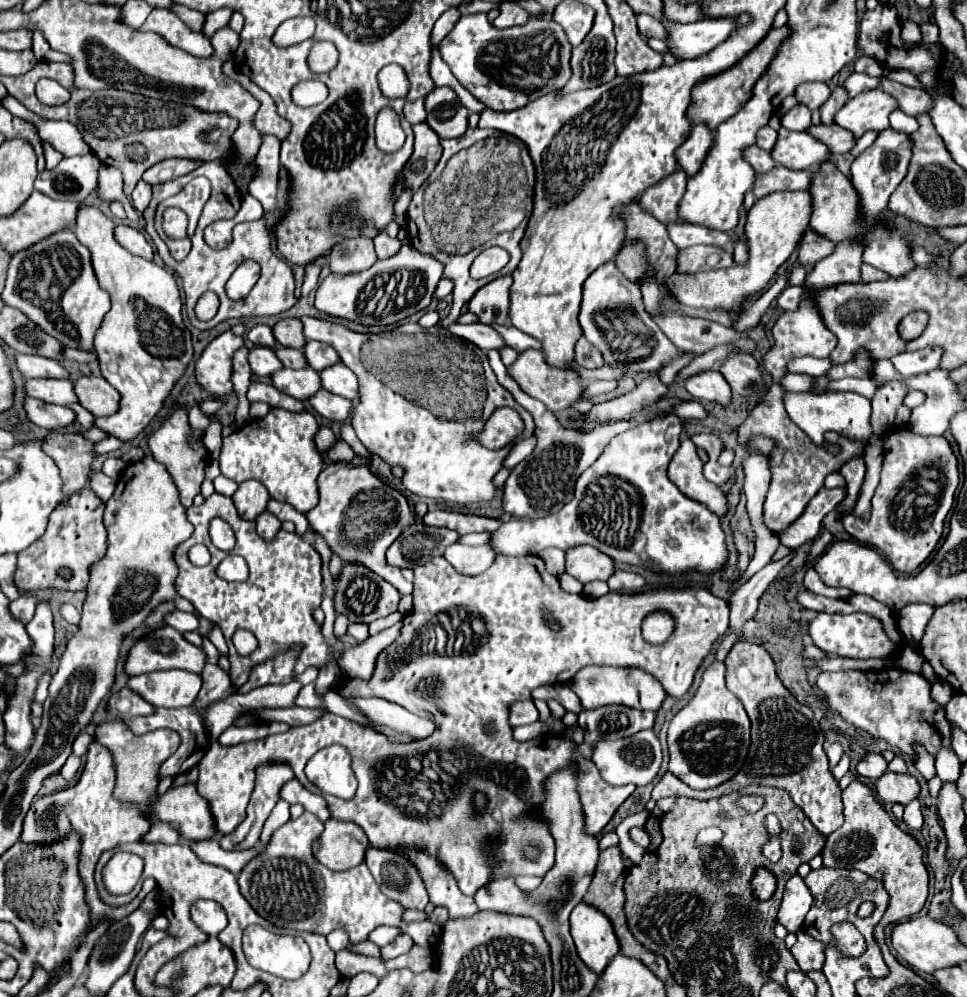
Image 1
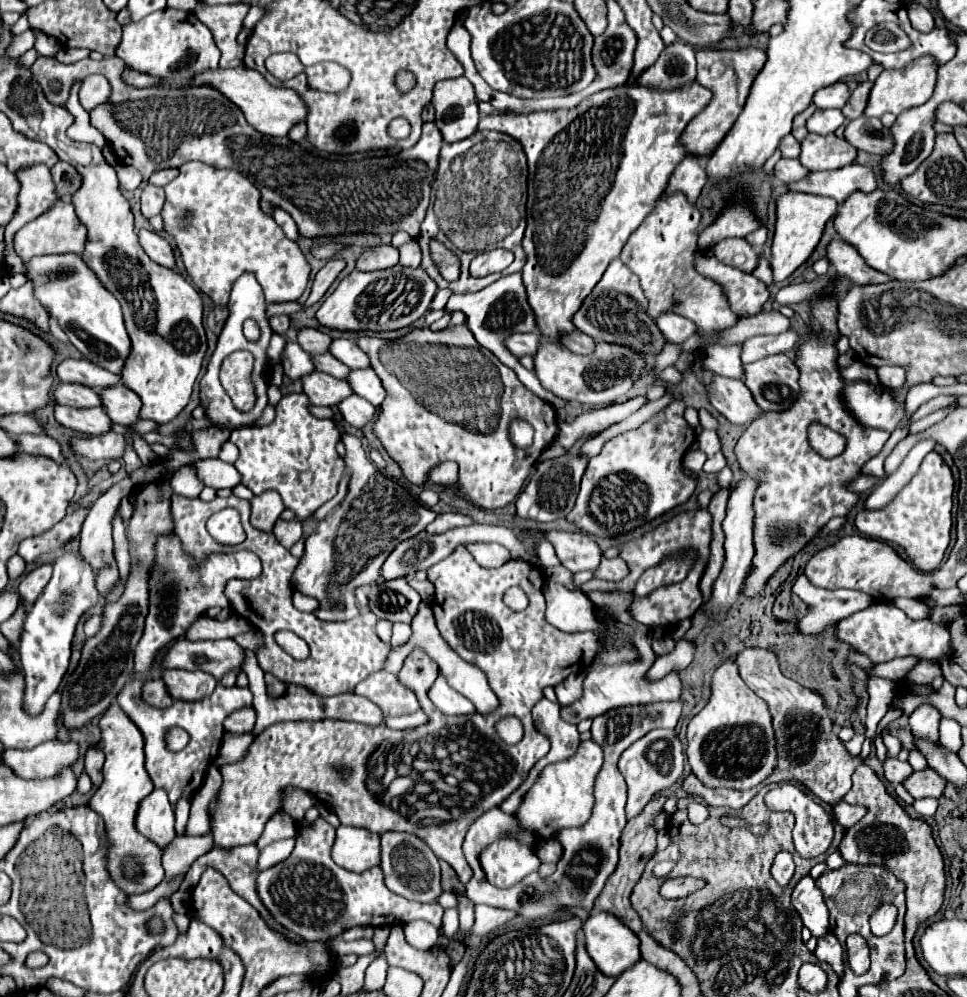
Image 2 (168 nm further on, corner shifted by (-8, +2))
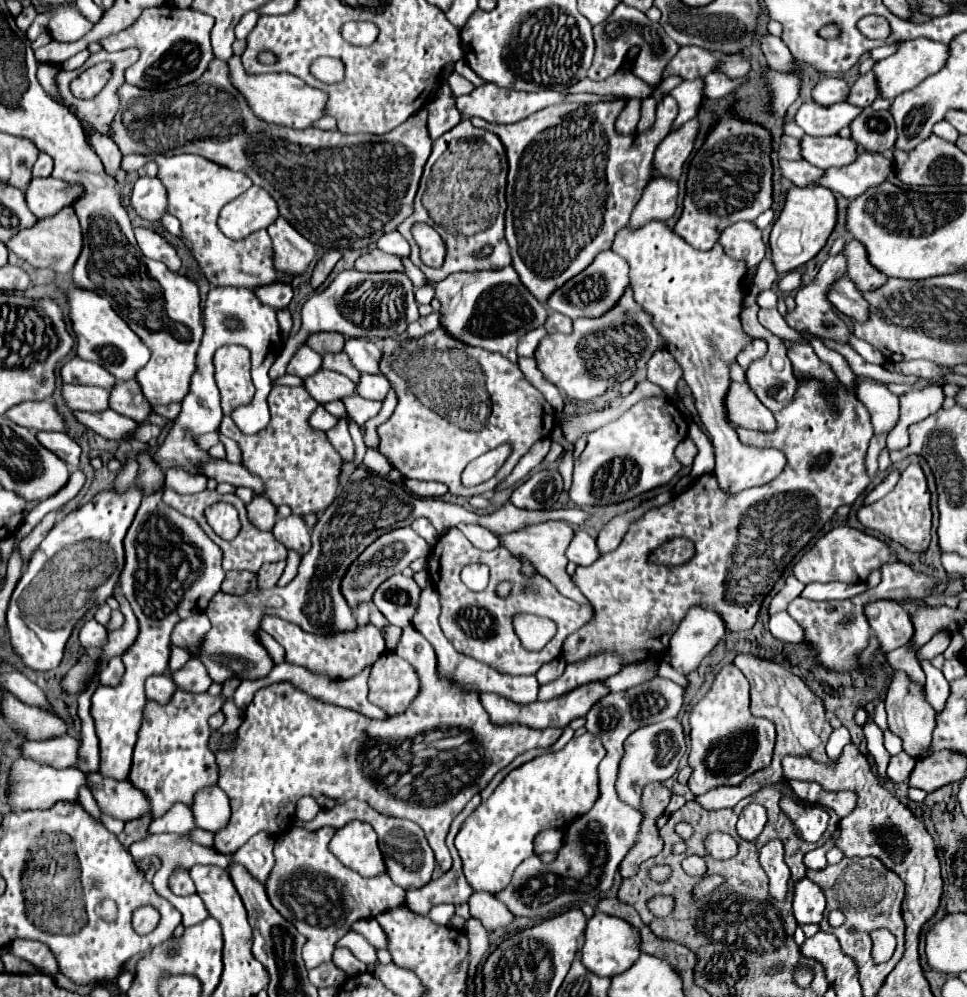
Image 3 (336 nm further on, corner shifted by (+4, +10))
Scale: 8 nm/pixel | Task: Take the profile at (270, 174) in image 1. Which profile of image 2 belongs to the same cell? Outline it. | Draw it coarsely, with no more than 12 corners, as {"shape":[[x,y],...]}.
{"shape":[[272,207],[274,221],[286,237],[298,239],[294,219],[280,207]]}

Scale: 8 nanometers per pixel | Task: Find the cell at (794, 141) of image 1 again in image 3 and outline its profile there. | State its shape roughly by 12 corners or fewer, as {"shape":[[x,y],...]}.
{"shape":[[804,135],[802,157],[824,171],[856,161],[840,135]]}

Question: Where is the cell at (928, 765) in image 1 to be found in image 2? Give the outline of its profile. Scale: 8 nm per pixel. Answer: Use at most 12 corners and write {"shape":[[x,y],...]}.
{"shape":[[922,705],[910,715],[916,739],[938,745],[940,713]]}

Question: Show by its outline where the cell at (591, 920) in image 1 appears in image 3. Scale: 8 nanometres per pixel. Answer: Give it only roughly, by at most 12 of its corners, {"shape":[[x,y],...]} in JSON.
{"shape":[[596,911],[586,925],[582,965],[616,977],[640,957],[640,933]]}

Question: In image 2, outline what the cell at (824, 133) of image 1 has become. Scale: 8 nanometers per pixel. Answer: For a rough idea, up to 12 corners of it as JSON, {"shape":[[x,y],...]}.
{"shape":[[858,117],[844,139],[858,151],[890,151],[890,129],[880,119]]}

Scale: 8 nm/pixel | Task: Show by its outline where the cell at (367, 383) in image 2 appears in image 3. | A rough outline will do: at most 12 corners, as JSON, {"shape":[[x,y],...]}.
{"shape":[[362,375],[358,395],[384,401],[390,381],[380,375]]}

